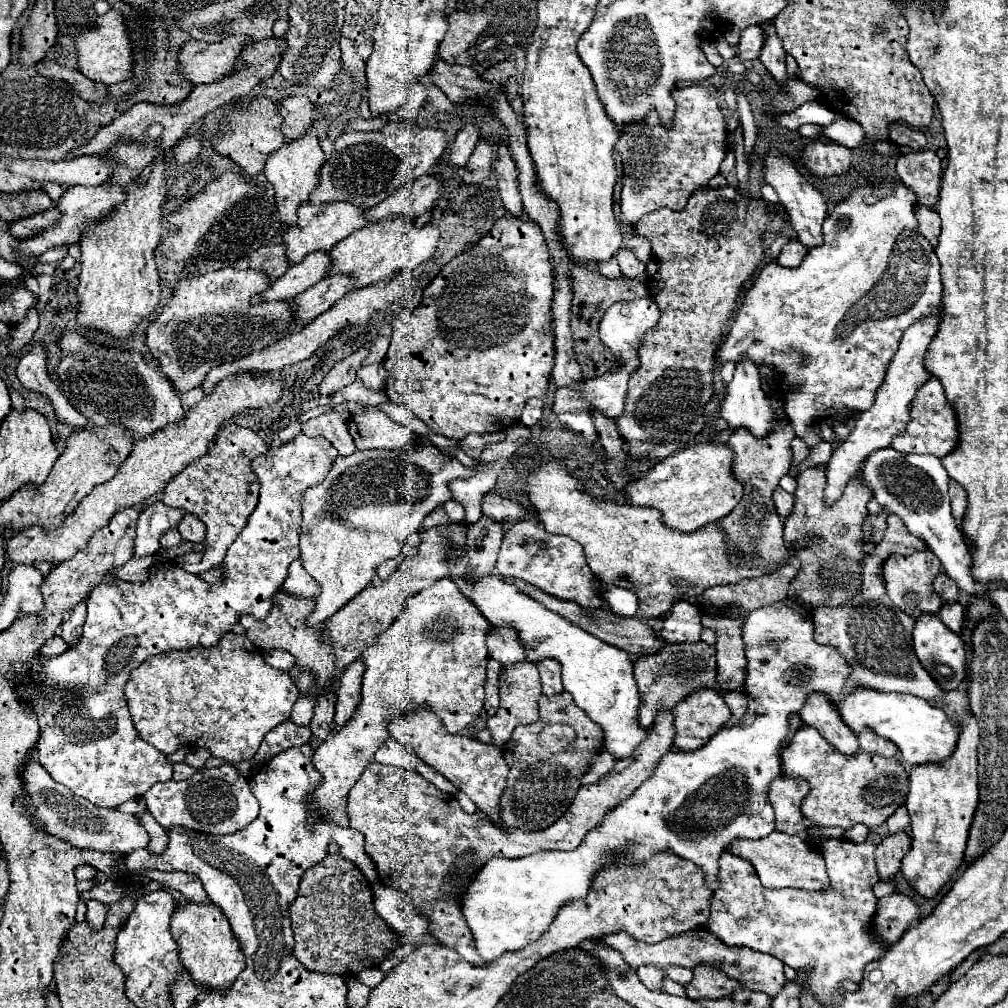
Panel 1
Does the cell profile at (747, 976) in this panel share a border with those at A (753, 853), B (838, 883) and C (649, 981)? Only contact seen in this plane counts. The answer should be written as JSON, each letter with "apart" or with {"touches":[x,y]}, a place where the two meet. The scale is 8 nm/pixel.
{"A":"apart","B":{"touches":[744,946]},"C":{"touches":[652,966]}}

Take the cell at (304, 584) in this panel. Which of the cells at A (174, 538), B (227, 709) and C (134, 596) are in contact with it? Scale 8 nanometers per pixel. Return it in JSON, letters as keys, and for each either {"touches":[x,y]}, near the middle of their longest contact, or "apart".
{"A":"apart","B":"apart","C":{"touches":[287,572]}}

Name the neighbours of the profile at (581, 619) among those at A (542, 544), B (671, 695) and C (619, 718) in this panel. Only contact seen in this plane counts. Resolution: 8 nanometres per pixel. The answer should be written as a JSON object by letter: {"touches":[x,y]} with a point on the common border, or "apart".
{"A":{"touches":[555,595]},"B":{"touches":[649,654]},"C":{"touches":[565,618]}}

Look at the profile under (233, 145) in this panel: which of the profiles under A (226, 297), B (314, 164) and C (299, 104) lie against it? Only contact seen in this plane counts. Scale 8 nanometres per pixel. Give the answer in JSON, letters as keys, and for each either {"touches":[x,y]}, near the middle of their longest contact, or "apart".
{"A":"apart","B":{"touches":[272,153]},"C":{"touches":[283,123]}}

